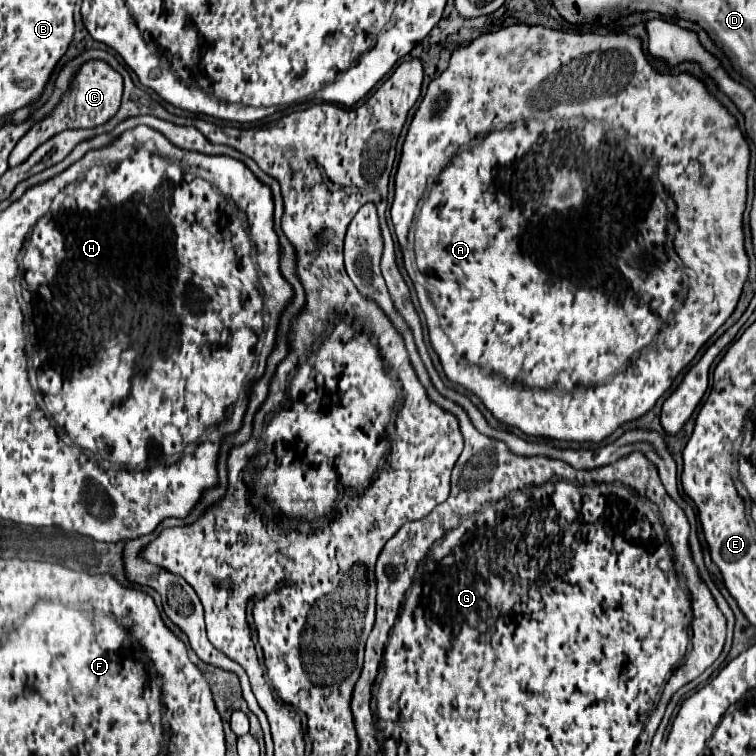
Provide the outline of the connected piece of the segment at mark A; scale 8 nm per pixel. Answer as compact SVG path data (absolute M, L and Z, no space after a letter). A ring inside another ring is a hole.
M511 25L497 33L481 35L467 47L455 49L449 67L429 83L427 93L409 125L401 163L395 175L394 199L390 208L397 240L403 251L404 267L414 284L426 318L430 342L445 369L445 375L453 383L461 383L463 387L471 389L499 421L519 427L527 435L553 437L579 443L603 441L623 423L645 415L655 405L655 401L671 387L677 373L691 363L691 359L707 343L707 339L729 319L739 301L743 283L749 273L749 259L743 241L743 211L747 199L749 159L751 159L749 145L745 143L745 137L737 127L735 117L731 117L727 109L715 97L709 95L707 87L689 73L681 75L657 73L643 55L641 41L625 33L605 37L595 33L571 35L565 31L553 31L545 27ZM587 119L603 119L617 129L611 129L603 121L587 121ZM621 129L637 137L639 145L645 149L647 155L651 151L651 157L657 161L659 179L666 193L677 203L677 209L673 213L673 219L677 223L673 245L683 261L689 283L689 289L683 299L681 289L685 275L682 269L677 269L679 267L677 259L669 255L671 253L667 245L669 213L663 197L659 195L661 187L657 183L657 175L653 171L649 175L643 175L643 159L631 153L633 143L629 141L629 135ZM559 171L573 171L573 173L565 173L565 177L561 177L561 185L557 185L559 189L559 221L557 221L555 211L547 203L547 195L551 191L549 187L551 177L557 175ZM667 259L671 259L669 261L671 265L661 265L661 261ZM535 389L539 391L543 389L543 393L537 395Z

